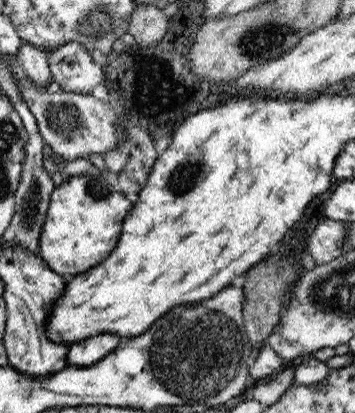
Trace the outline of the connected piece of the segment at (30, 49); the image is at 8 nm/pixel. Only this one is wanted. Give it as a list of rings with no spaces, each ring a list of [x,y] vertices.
[[[22,41],[19,57],[21,57],[21,66],[25,69],[25,74],[31,82],[37,86],[43,86],[52,79],[52,74],[48,63],[48,52],[29,44],[28,41]]]

